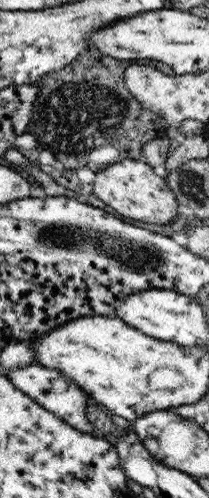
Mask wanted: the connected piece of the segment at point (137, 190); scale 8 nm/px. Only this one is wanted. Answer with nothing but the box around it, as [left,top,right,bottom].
[92,160,179,228]

